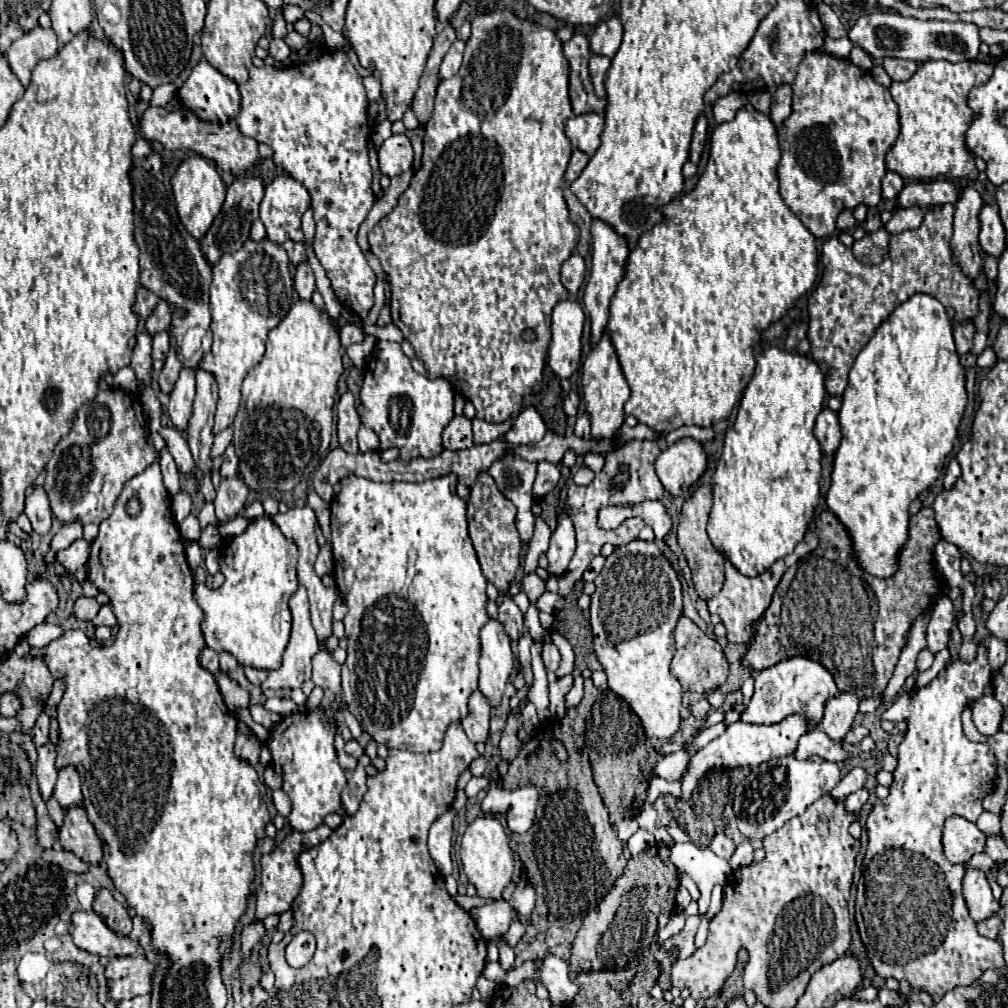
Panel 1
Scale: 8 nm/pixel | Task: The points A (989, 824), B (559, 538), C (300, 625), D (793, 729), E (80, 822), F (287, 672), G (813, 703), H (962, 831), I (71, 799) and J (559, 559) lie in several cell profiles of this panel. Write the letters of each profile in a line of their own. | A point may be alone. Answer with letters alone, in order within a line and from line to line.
A
B J
C F
D
E
G
H
I

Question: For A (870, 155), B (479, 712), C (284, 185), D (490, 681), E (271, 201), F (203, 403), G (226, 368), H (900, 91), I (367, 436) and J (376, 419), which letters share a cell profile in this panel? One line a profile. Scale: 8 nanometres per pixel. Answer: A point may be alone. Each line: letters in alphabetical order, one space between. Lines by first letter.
A
B
C E
D
F
G
H
I
J

